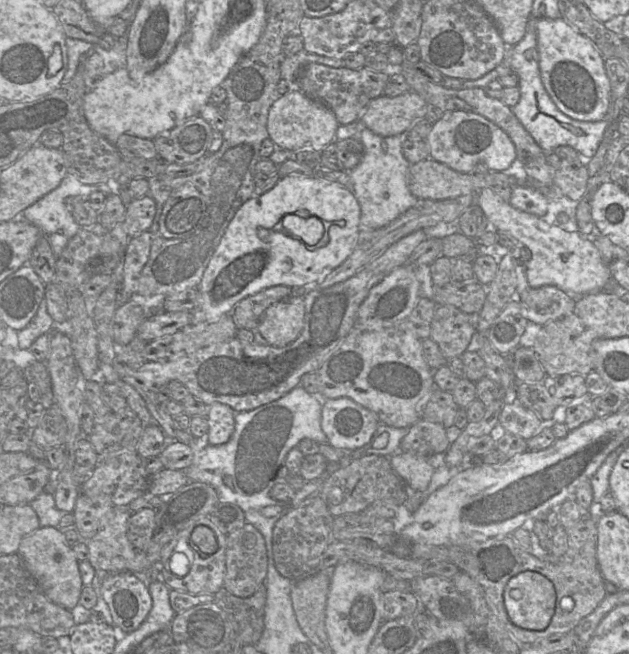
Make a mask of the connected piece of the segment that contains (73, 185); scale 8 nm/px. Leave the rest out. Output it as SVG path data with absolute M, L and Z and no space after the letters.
M67 173L60 184L54 190L50 191L49 193L38 199L35 203L27 207L22 212L22 217L41 230L42 235L45 235L48 239L52 252L58 258L66 247L69 239L72 238L81 227L68 211L65 204L66 198L68 198L69 196L78 195L89 196L93 192L101 192L105 195L119 194L119 192L121 191L121 187L128 187L128 184L131 180L131 178L120 175L117 177L117 180L109 179L106 183L89 185L81 183L75 176Z

